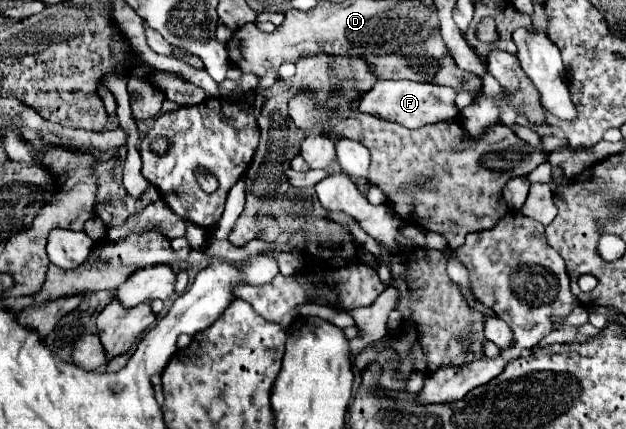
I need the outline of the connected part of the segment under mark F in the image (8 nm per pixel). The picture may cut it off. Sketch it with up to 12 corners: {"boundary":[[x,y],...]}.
{"boundary":[[377,80],[358,110],[421,128],[457,116],[455,90]]}

